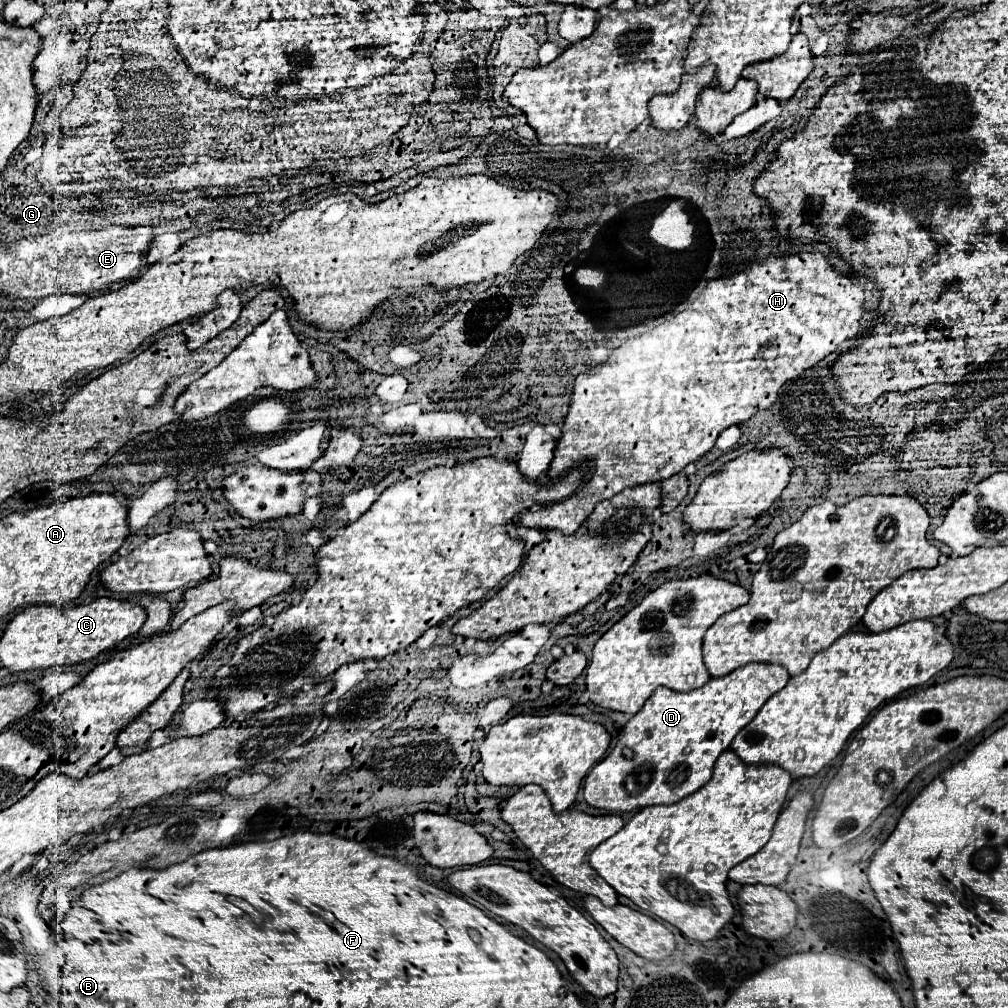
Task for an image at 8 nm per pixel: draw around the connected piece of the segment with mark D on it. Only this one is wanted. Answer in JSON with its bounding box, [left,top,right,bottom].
[583,663,789,811]

